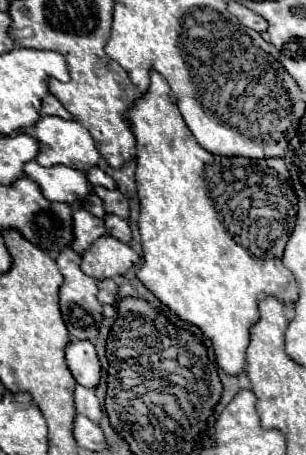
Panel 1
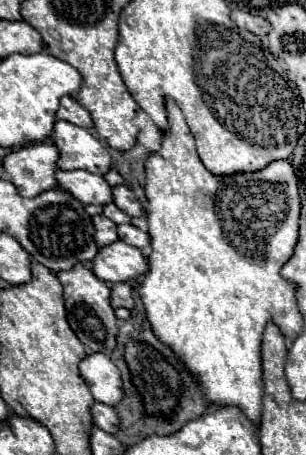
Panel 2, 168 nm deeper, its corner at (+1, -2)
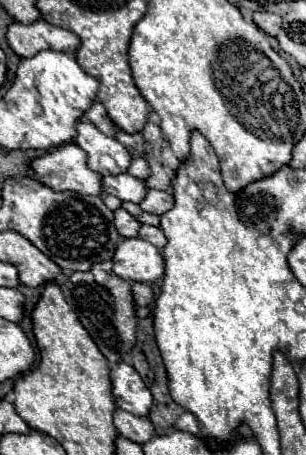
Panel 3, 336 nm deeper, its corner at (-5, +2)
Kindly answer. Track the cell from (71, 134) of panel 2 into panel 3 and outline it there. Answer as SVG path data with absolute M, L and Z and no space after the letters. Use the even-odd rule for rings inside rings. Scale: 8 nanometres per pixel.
M78 121L74 143L88 155L88 165L100 175L126 173L130 165L130 153L114 137L98 131L90 121Z

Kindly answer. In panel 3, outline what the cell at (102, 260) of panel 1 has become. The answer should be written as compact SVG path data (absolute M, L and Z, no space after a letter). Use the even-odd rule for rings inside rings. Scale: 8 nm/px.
M140 237L122 239L112 261L114 273L126 281L154 283L164 275L164 259L160 251Z

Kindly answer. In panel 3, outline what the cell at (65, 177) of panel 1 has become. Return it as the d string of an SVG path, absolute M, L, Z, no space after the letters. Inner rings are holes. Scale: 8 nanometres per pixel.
M128 173L102 177L102 189L108 195L114 195L122 201L132 201L132 203L140 203L146 195L144 181L140 181L136 177L130 177Z

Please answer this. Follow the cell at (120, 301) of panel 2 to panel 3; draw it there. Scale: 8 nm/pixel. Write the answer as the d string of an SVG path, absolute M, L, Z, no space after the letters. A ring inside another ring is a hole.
M134 283L132 285L132 297L134 297L136 307L148 307L154 293L152 293L152 287L146 283Z

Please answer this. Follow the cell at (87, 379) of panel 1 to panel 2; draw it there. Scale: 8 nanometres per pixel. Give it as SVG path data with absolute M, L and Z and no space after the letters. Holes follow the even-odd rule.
M90 353L80 363L80 373L96 401L116 407L124 399L122 377L118 367L104 353Z

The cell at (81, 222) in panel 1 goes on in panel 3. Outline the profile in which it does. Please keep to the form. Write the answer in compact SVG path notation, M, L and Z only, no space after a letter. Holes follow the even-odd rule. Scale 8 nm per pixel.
M116 209L114 211L114 227L118 229L118 233L122 237L136 237L140 223L130 213L126 213L124 209Z

